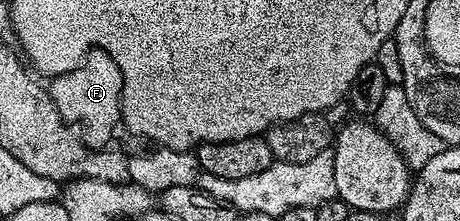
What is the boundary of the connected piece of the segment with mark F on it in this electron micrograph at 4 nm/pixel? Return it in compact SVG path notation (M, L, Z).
M92 49L77 68L56 75L48 90L63 120L73 126L83 126L81 137L88 149L104 149L112 141L113 128L120 125L122 117L123 73L107 52Z

